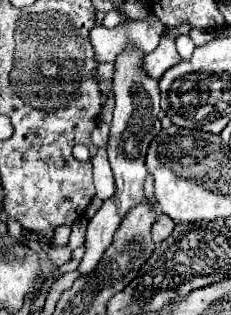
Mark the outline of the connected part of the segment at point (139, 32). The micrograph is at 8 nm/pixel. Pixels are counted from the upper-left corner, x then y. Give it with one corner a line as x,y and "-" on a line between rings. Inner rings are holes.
149,16
145,20
129,20
129,24
121,24
115,28
105,28
97,24
91,28
89,38
95,52
95,60
101,62
113,62
119,52
127,46
139,46
143,52
153,52
161,40
165,26
155,20
155,16

